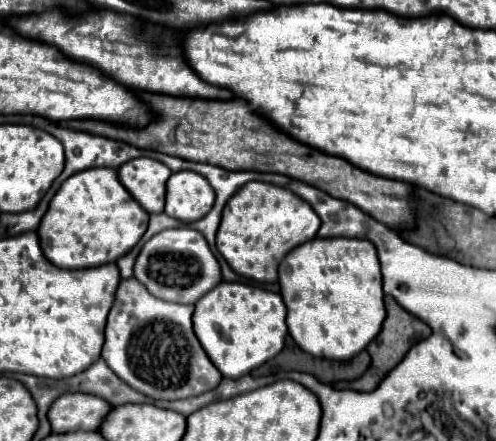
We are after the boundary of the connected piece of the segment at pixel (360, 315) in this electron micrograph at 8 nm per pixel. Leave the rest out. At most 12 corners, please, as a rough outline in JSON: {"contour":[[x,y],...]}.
{"contour":[[311,239],[279,265],[287,327],[351,359],[385,321],[377,249]]}

